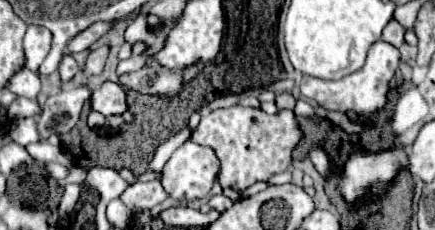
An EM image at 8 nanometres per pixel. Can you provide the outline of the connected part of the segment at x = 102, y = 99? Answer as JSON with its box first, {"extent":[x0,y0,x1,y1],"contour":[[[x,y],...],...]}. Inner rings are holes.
{"extent":[90,82,128,116],"contour":[[[104,82],[100,88],[92,90],[90,104],[92,104],[92,110],[100,112],[102,116],[122,114],[128,110],[126,92],[120,88],[120,84],[114,84],[114,82]]]}

